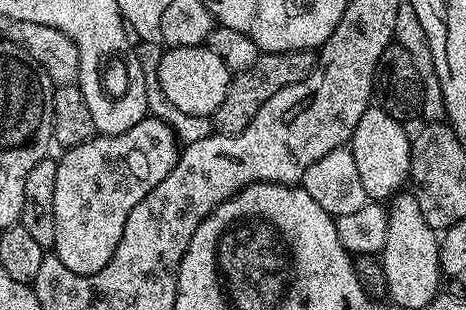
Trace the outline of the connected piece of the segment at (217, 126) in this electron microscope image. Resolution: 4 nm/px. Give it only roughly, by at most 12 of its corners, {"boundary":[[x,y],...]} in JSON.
{"boundary":[[268,51],[237,72],[212,116],[235,135],[260,105],[316,65],[314,51]]}

